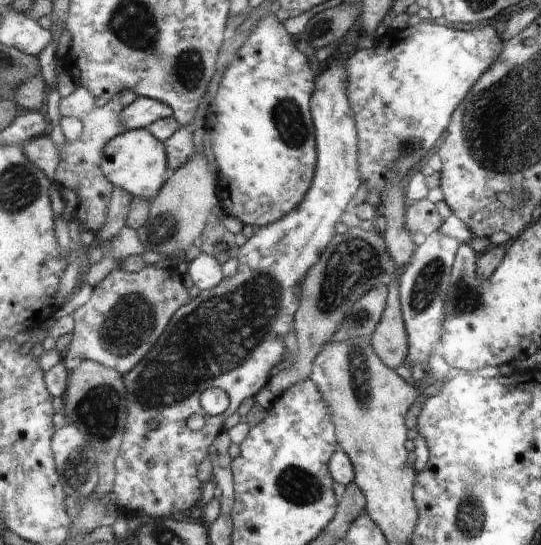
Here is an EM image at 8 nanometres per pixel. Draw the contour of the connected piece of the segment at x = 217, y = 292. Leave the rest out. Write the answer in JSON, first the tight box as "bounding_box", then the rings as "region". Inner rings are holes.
{"bounding_box":[112,18,361,524],"region":[[[358,18],[347,32],[340,46],[332,52],[328,67],[321,72],[319,80],[316,81],[316,90],[311,100],[311,107],[312,118],[315,123],[317,165],[311,189],[308,190],[307,196],[304,197],[303,204],[279,221],[264,225],[263,227],[255,227],[254,235],[251,239],[247,240],[244,244],[240,244],[239,252],[236,256],[236,274],[228,278],[223,277],[214,288],[200,291],[195,298],[192,298],[191,301],[188,301],[186,305],[182,306],[171,318],[170,324],[164,329],[162,336],[156,341],[154,348],[148,352],[147,356],[144,357],[134,369],[124,374],[123,382],[126,384],[126,399],[130,409],[128,411],[126,436],[123,438],[122,445],[120,445],[118,460],[126,461],[128,468],[119,466],[112,495],[116,495],[115,497],[118,498],[117,506],[121,509],[120,514],[128,516],[128,520],[133,524],[144,520],[146,517],[150,519],[161,519],[174,516],[176,518],[192,519],[190,516],[191,510],[196,510],[196,506],[200,507],[204,504],[205,482],[204,478],[200,478],[200,470],[204,470],[204,462],[208,462],[208,458],[210,458],[210,445],[217,436],[220,436],[220,434],[225,431],[224,426],[228,426],[228,418],[232,418],[232,414],[236,414],[242,402],[247,398],[254,397],[255,394],[260,394],[260,390],[264,390],[264,386],[267,388],[268,381],[272,378],[272,370],[276,370],[276,366],[281,369],[285,366],[285,363],[288,362],[288,334],[292,334],[292,330],[296,330],[295,320],[296,313],[299,312],[301,286],[308,272],[310,272],[311,266],[314,266],[316,262],[319,261],[324,250],[327,249],[331,240],[336,236],[336,226],[340,226],[340,222],[343,222],[344,214],[350,212],[348,202],[352,200],[352,196],[354,196],[354,194],[358,192],[358,188],[360,188],[359,129],[352,116],[351,102],[349,101],[347,93],[348,71],[346,68],[346,60],[349,55],[356,50],[355,45],[361,35],[361,21]],[[212,387],[222,389],[226,392],[229,398],[229,405],[222,414],[210,416],[210,414],[202,408],[200,397],[202,392]],[[192,414],[200,414],[200,416],[206,420],[205,426],[199,431],[193,431],[186,425],[188,418],[190,418]]]}

